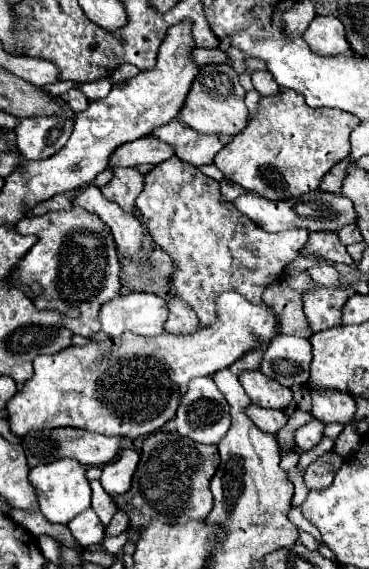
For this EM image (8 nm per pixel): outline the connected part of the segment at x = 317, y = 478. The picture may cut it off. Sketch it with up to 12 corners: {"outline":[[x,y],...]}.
{"outline":[[320,456],[304,472],[308,490],[328,488],[344,458]]}

